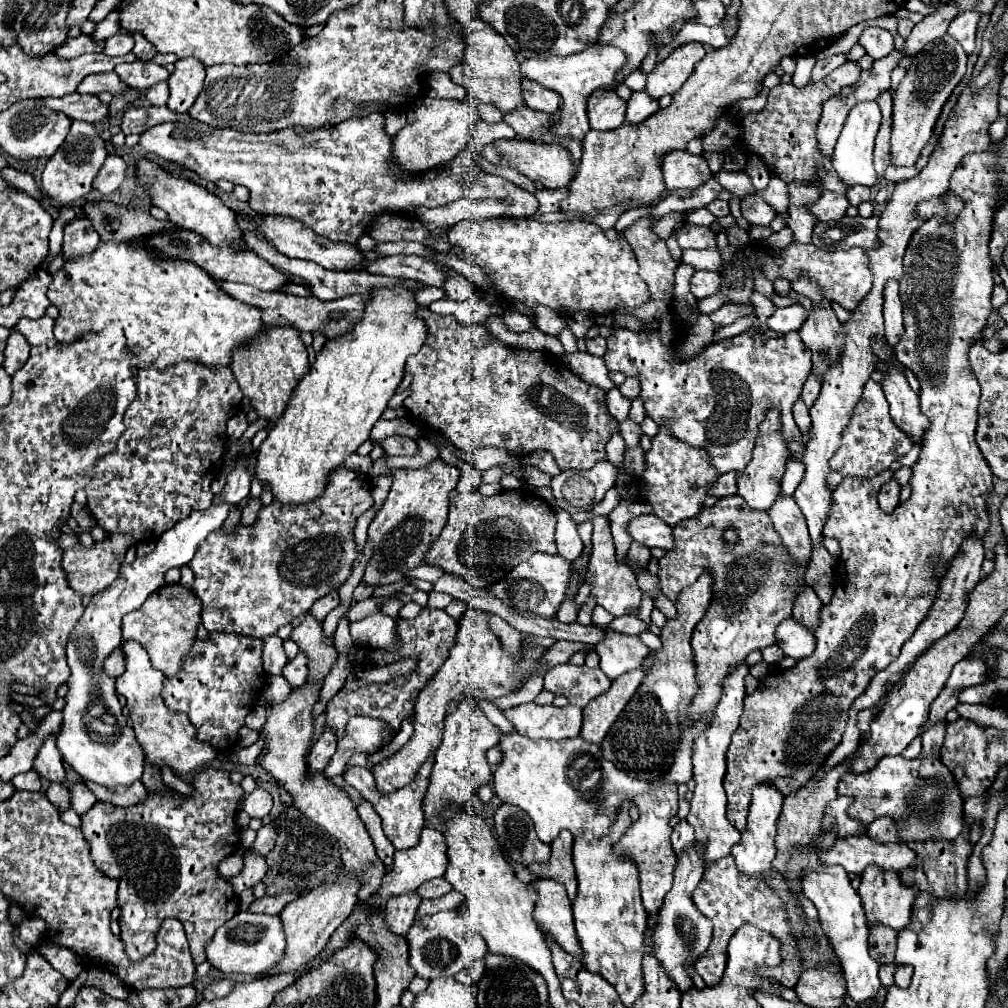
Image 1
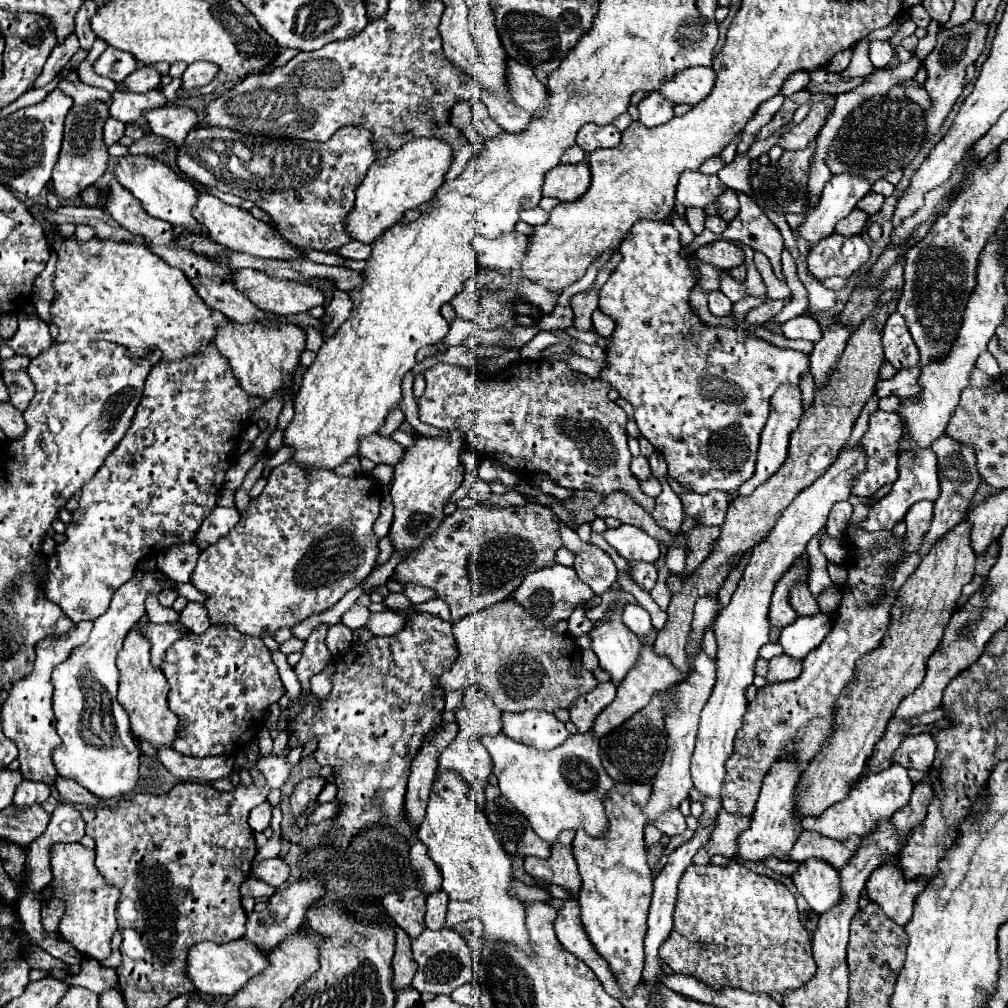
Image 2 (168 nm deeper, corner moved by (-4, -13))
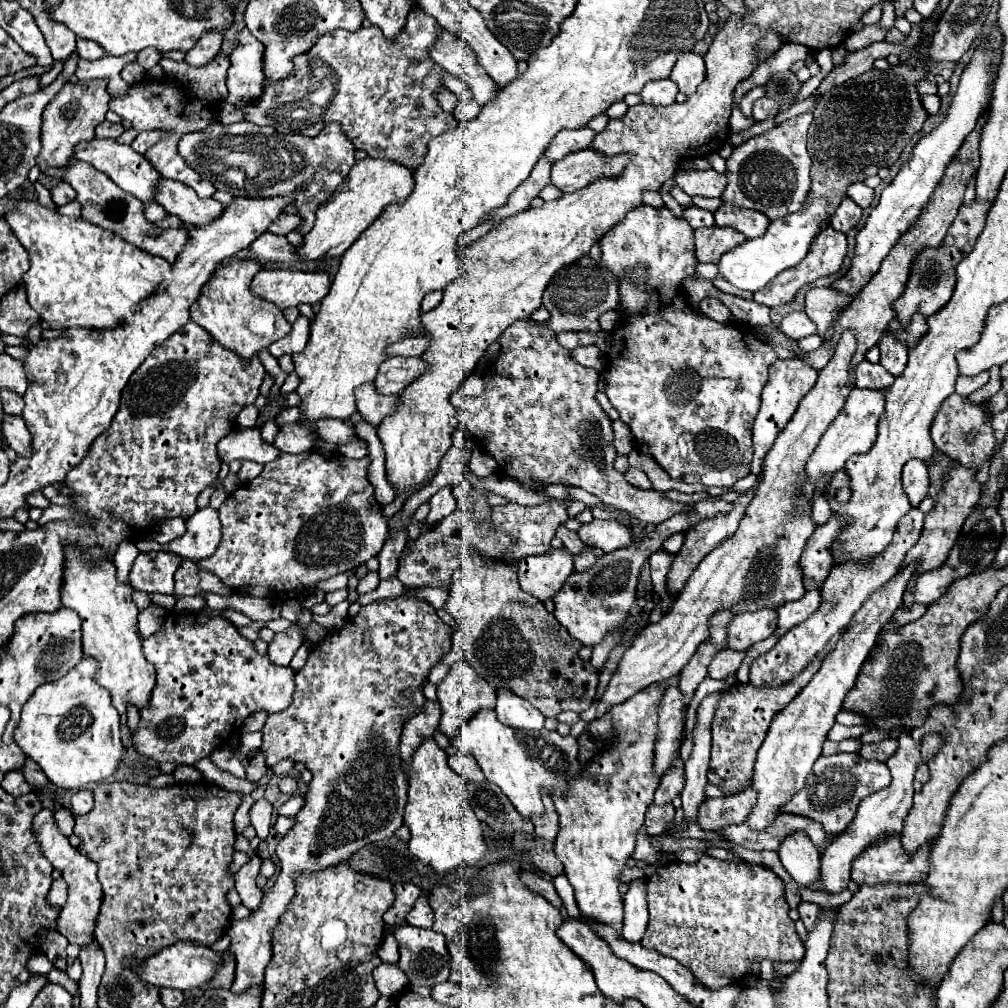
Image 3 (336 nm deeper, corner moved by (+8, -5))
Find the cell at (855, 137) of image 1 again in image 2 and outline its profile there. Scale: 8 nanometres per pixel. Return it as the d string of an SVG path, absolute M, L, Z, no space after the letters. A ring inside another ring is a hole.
M832 176L824 186L824 192L820 194L816 206L798 226L798 236L806 240L810 248L814 248L820 240L834 234L836 222L846 218L854 210L858 200L862 200L870 190L872 186L860 176Z

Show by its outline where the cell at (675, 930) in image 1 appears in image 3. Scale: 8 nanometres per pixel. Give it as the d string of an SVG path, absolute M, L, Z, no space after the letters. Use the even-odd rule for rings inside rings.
M748 788L746 792L734 794L734 796L722 796L722 798L706 798L700 806L698 814L698 826L704 830L722 830L730 824L742 824L752 810L756 802L754 788Z

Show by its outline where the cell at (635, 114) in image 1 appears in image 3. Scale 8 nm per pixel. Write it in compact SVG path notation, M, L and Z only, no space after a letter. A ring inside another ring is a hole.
M656 80L656 82L648 82L640 96L642 96L642 102L644 104L654 104L654 106L668 106L676 100L676 94L678 94L678 88L672 80Z

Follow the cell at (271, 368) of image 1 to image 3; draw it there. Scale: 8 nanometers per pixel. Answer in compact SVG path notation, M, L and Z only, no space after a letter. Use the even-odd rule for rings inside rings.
M250 258L220 264L218 270L214 272L216 278L212 276L208 284L204 284L200 298L190 308L192 320L198 326L202 326L212 336L212 340L238 354L244 360L244 364L248 364L254 356L258 356L260 350L268 348L272 342L284 338L292 330L292 324L282 316L282 312L272 302L262 300L250 292L250 282L258 270L260 270L258 260ZM256 328L264 328L270 332L260 332Z

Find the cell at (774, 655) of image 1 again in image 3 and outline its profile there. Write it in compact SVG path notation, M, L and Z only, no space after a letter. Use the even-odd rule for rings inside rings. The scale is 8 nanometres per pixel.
M720 650L714 660L708 666L708 674L712 678L720 678L724 680L726 676L732 676L738 672L738 668L742 666L746 658L746 652L736 652L736 650Z

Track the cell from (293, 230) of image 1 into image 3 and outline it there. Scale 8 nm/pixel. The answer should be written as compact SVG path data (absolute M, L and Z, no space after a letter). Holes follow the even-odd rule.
M160 180L156 202L166 208L168 214L194 226L206 226L224 212L224 206L218 200L200 198L192 188L176 180Z

